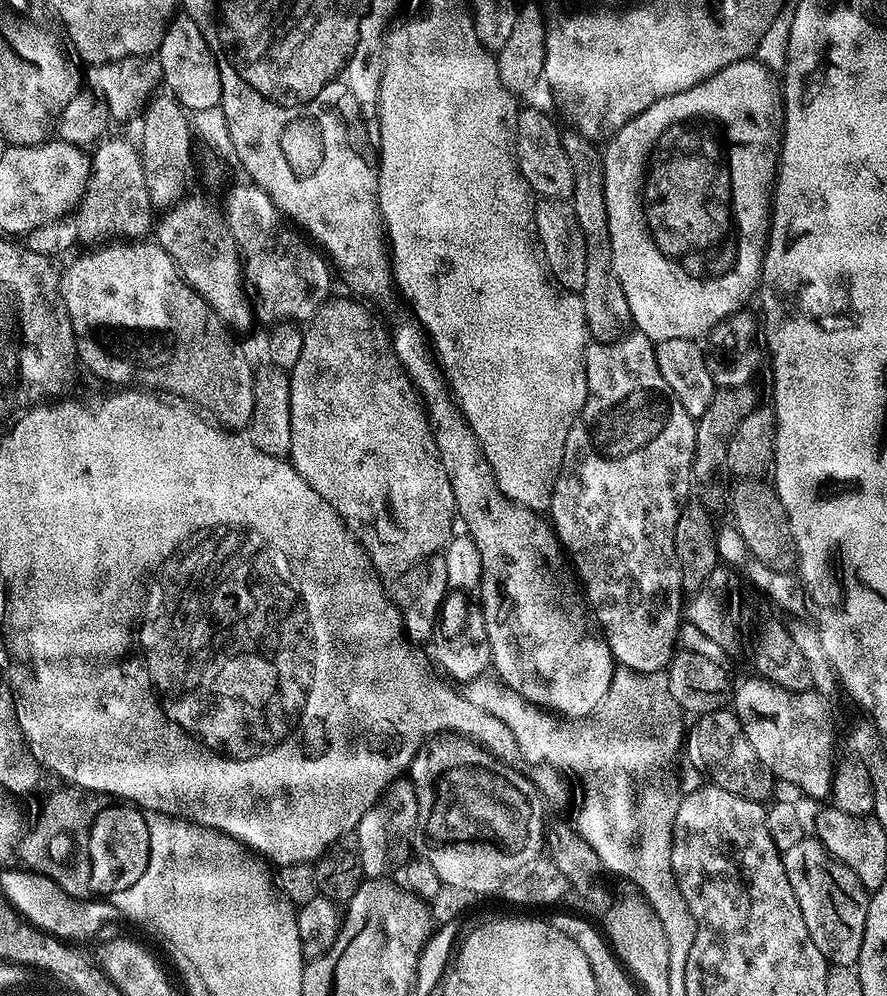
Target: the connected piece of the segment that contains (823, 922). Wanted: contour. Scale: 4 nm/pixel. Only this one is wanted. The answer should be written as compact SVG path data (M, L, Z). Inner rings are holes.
M805 838L782 855L790 890L794 890L794 898L798 898L798 910L802 910L802 919L806 930L810 930L810 938L814 938L814 946L822 950L829 965L837 968L859 965L870 893L849 868L824 849L820 840Z

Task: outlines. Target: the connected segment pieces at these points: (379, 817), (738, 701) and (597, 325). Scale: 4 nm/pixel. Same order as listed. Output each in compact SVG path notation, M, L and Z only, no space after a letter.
M411 779L396 780L391 788L384 791L375 806L362 814L354 833L354 851L360 857L360 865L365 877L384 878L395 873L396 867L410 856L410 841L416 830L418 818L418 798L412 788Z
M751 678L735 687L730 704L740 719L746 738L750 738L750 746L754 746L754 754L764 767L772 773L776 780L794 782L805 797L813 796L816 800L827 801L832 794L832 712L828 704L816 690L810 692L790 692L785 688L772 684L768 680Z
M564 130L561 131L560 137L562 150L566 150L566 158L570 158L570 170L574 170L574 190L570 203L574 210L574 218L578 218L578 226L582 226L586 238L586 286L582 295L588 334L593 341L621 340L629 331L632 315L630 306L626 303L626 294L622 294L622 286L618 286L618 278L612 269L612 251L606 214L604 157L601 149L580 131Z

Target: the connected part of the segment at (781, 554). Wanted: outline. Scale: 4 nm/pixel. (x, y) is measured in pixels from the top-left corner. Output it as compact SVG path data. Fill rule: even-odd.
M740 478L735 483L728 496L728 508L732 511L730 524L742 534L749 557L770 566L775 572L792 572L796 564L796 548L792 545L786 510L775 487L764 478Z

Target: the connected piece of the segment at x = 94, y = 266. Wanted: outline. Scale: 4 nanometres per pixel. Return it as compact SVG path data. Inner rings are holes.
M128 238L123 242L108 242L103 246L93 247L96 248L93 252L84 252L81 256L74 257L69 262L68 269L63 269L60 277L60 297L64 300L64 305L70 318L70 326L74 330L76 354L79 363L83 367L85 364L98 379L112 384L108 386L143 386L148 390L159 390L161 393L171 394L173 397L183 398L185 401L191 402L197 409L203 410L209 417L219 421L225 429L247 429L250 414L254 412L253 361L248 361L248 356L244 353L243 346L235 340L237 337L234 335L233 329L221 322L218 314L214 314L211 306L184 281L183 274L180 273L178 266L170 258L170 254L166 254L166 250L162 250L159 244L155 242L147 244L148 242L144 238Z

